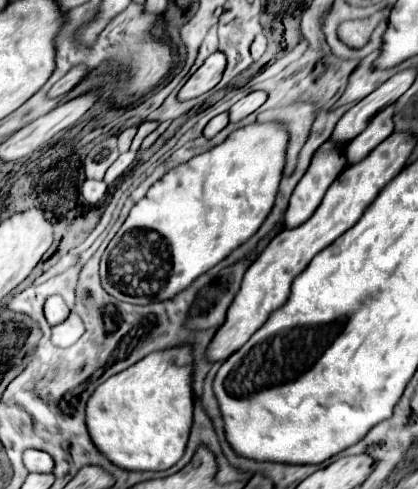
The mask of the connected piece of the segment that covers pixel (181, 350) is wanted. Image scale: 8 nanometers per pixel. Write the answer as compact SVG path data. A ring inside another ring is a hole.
M174 347L150 353L98 385L86 403L86 427L96 449L126 471L166 471L176 465L192 427L190 377L190 347Z

